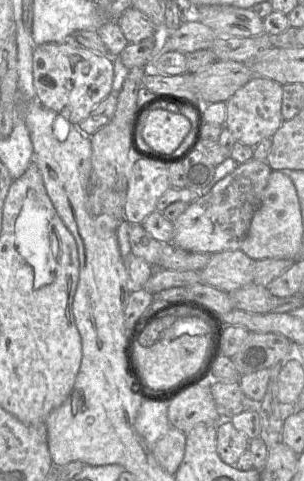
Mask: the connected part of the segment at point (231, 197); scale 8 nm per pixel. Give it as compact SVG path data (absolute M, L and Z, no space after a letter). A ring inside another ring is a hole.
M254 158L239 164L233 172L215 182L205 195L188 204L186 211L173 223L173 243L186 251L209 255L240 249L253 216L261 204L271 171L266 161L259 161Z

